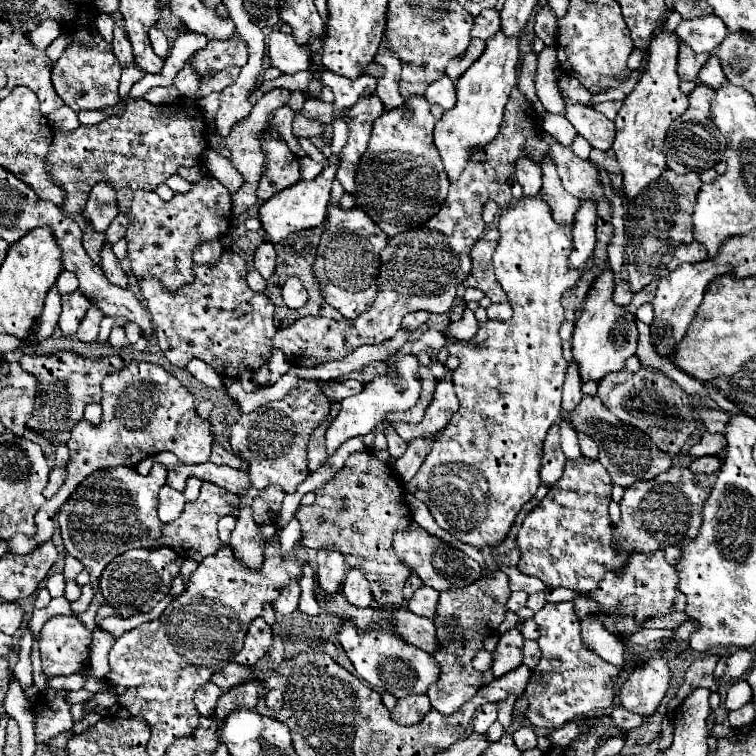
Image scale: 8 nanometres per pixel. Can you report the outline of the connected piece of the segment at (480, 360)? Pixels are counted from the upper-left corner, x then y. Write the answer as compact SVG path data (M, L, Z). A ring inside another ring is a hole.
M541 194L523 196L519 202L503 210L497 230L501 238L497 252L493 254L493 268L499 284L509 296L513 316L507 322L489 320L479 326L473 340L459 342L449 348L449 354L461 360L459 368L453 370L453 384L461 406L449 420L449 426L441 432L417 476L405 484L415 498L427 504L435 522L443 530L475 548L497 546L507 536L521 506L535 496L541 484L539 468L543 440L549 426L561 416L561 386L567 372L559 338L559 328L565 320L561 294L567 288L573 288L581 272L593 264L589 258L589 262L579 270L569 270L567 258L571 254L572 234L569 228L563 228L553 220L551 208L545 204Z

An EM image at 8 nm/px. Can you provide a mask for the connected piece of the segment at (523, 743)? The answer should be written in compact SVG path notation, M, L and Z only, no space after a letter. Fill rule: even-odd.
M521 724L515 732L513 732L513 740L521 750L531 750L537 746L537 736L533 732L533 728L529 724Z

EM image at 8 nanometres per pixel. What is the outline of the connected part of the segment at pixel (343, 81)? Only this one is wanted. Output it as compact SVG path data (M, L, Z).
M321 68L321 82L329 86L335 94L335 112L339 112L341 108L351 108L365 88L377 90L377 80L373 80L367 74L359 76L357 80L349 80L349 78L337 76L335 72L329 72L327 68Z

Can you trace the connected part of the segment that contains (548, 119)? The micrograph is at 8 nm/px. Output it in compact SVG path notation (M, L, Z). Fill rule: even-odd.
M545 114L541 118L541 128L545 134L557 138L563 146L569 146L569 142L575 136L575 130L571 128L567 134L563 134L563 128L569 128L569 120L565 116L557 116L557 114ZM571 138L571 140L569 140Z

